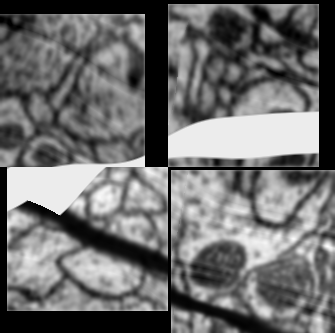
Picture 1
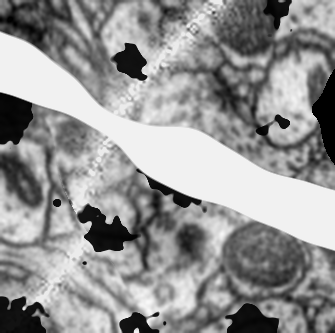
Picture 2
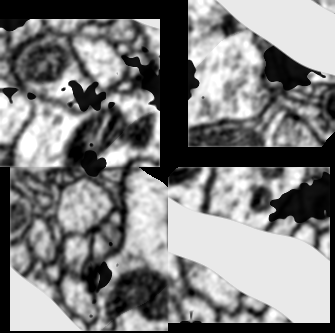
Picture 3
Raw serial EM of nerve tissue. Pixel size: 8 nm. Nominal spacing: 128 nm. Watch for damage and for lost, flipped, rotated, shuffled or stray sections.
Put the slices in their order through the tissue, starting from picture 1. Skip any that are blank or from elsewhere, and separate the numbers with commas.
1, 2, 3

